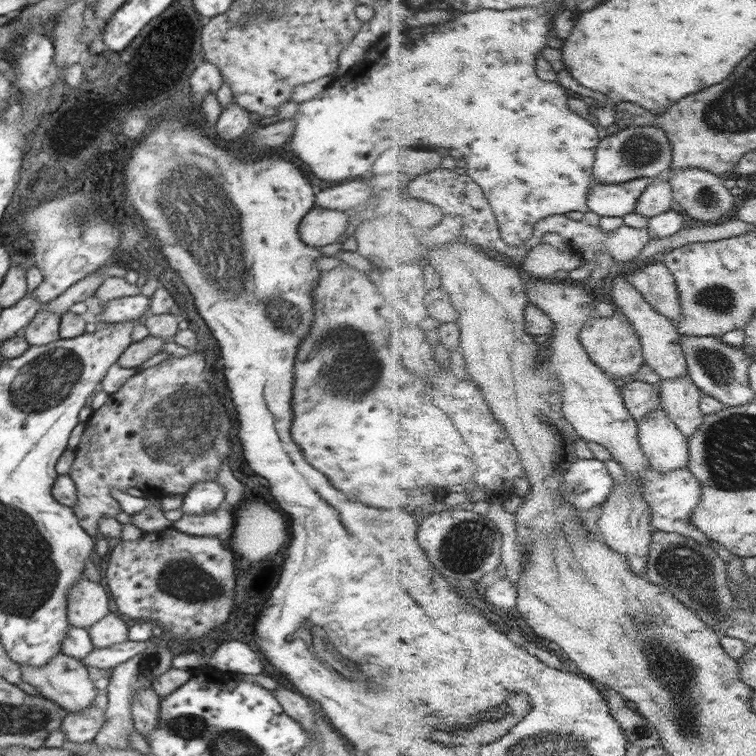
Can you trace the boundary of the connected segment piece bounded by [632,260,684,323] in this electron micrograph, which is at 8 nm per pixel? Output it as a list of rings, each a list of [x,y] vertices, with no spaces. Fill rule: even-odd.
[[[666,260],[638,269],[632,274],[632,281],[656,310],[676,323],[684,318],[679,284]]]

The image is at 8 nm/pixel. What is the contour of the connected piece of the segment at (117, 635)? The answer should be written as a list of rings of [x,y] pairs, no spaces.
[[[108,612],[87,630],[95,648],[110,648],[127,640],[129,628],[122,619],[123,617]]]

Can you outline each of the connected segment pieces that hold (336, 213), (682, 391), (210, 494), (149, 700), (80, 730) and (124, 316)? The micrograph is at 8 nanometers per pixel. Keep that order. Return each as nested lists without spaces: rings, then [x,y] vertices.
[[[314,206],[299,224],[301,241],[308,246],[326,246],[343,239],[349,225],[345,211]]]
[[[689,374],[684,378],[671,378],[665,380],[661,385],[661,393],[663,394],[663,404],[669,415],[673,417],[676,424],[685,432],[685,435],[692,438],[706,422],[707,414],[701,407],[704,392],[694,382],[693,377]]]
[[[216,479],[206,481],[198,481],[192,486],[192,489],[184,495],[182,507],[183,514],[190,516],[200,516],[200,514],[208,514],[219,507],[225,505],[224,488],[218,484]]]
[[[153,687],[137,690],[131,702],[132,720],[141,737],[148,736],[159,723],[161,698]]]
[[[107,689],[98,691],[95,701],[86,709],[66,713],[61,722],[61,731],[67,745],[94,741],[105,721]]]
[[[142,294],[116,298],[105,303],[103,311],[96,316],[96,319],[109,323],[139,320],[150,310],[150,302],[151,300]]]

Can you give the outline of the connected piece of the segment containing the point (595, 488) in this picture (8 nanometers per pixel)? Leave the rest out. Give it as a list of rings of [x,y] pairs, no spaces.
[[[599,458],[580,459],[565,476],[564,497],[585,513],[604,506],[614,490],[614,478],[606,461]]]

